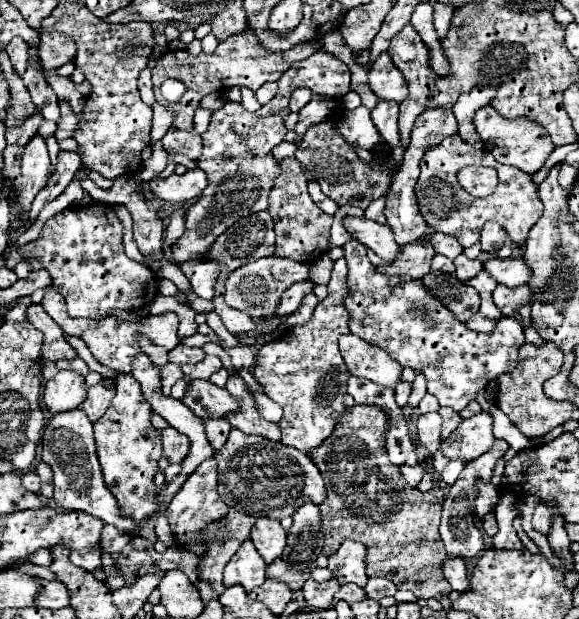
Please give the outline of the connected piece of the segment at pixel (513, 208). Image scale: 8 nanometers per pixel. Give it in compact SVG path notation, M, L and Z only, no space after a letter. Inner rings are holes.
M460 135L446 137L440 145L434 149L428 149L422 163L420 163L420 177L416 183L416 197L420 205L420 213L430 229L452 235L458 239L462 247L470 247L478 243L482 225L486 221L496 221L508 237L520 245L526 241L528 231L542 215L542 201L536 195L536 185L532 181L530 173L518 171L510 165L502 165L490 155L486 149L476 149L460 139ZM469 165L494 167L498 171L498 187L488 197L472 197L468 191L464 191L458 183L458 171Z

